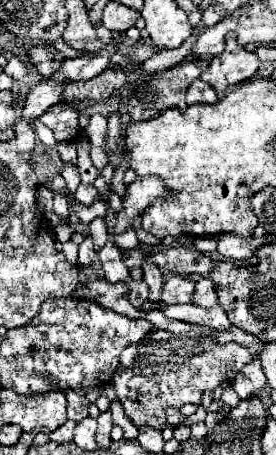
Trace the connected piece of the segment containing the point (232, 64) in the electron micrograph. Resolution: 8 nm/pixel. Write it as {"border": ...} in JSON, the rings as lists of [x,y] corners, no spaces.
{"border":[[[227,34],[227,46],[219,56],[213,56],[209,66],[201,72],[201,80],[209,82],[217,94],[223,94],[227,88],[247,82],[259,70],[259,58],[255,52],[245,50],[237,44],[233,34]]]}

